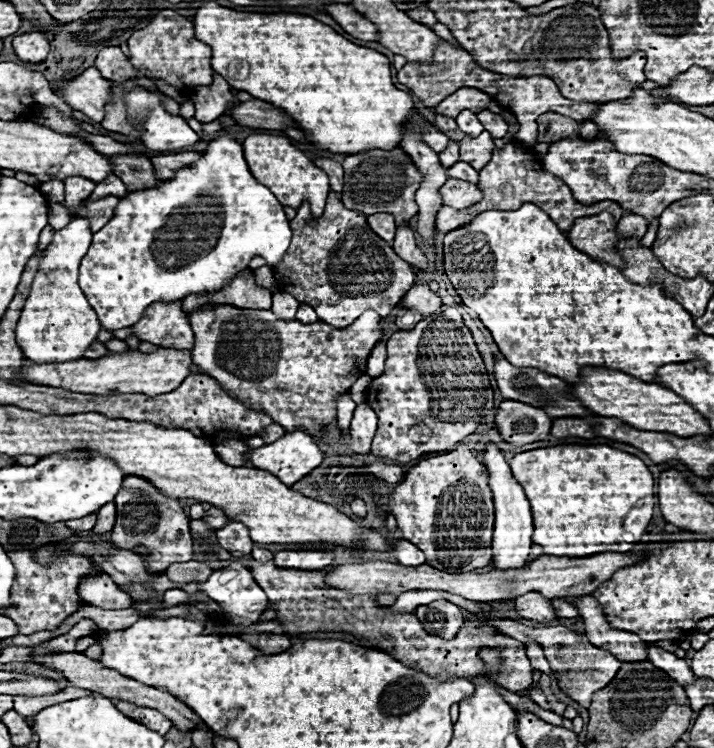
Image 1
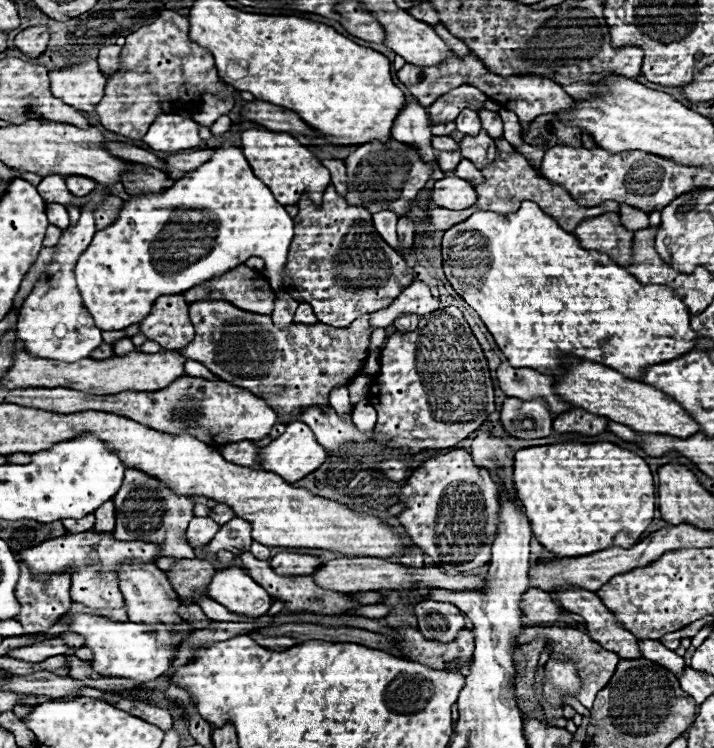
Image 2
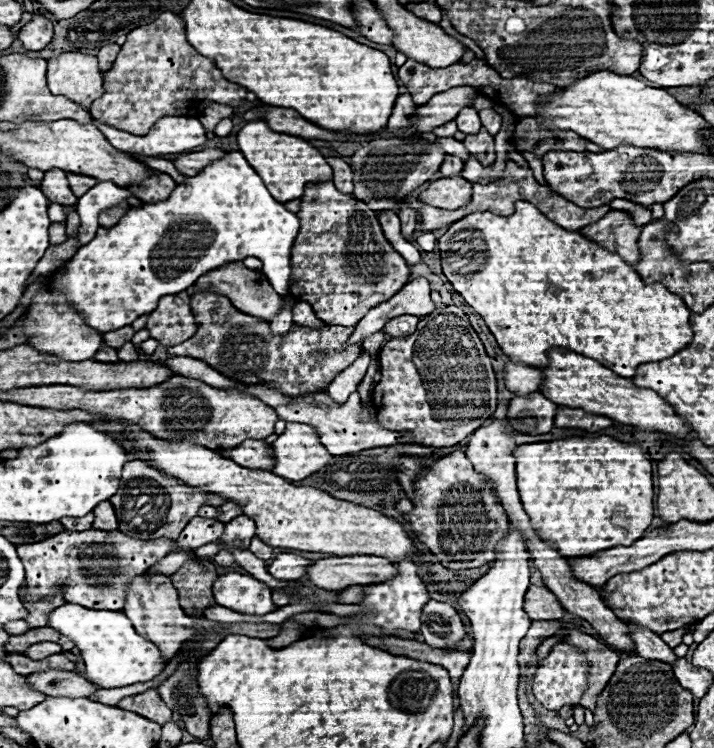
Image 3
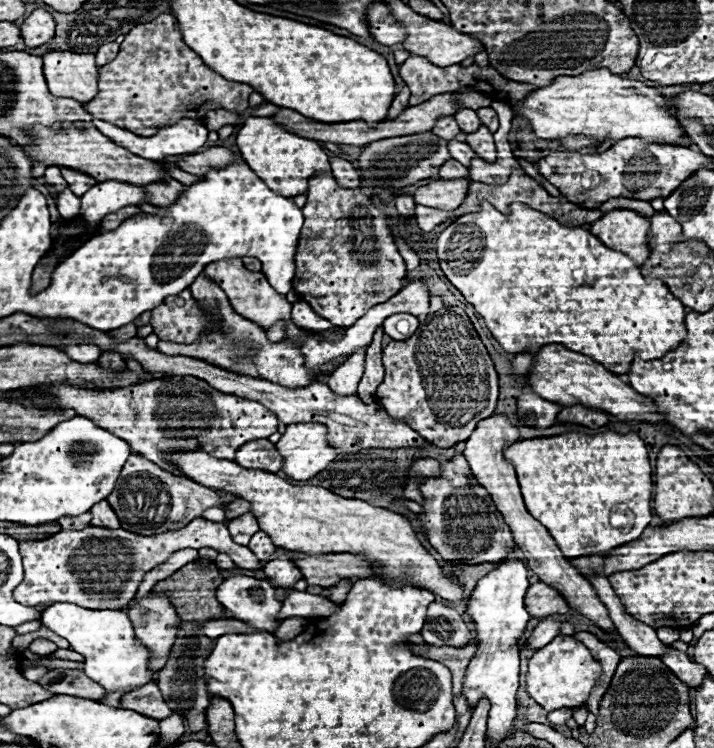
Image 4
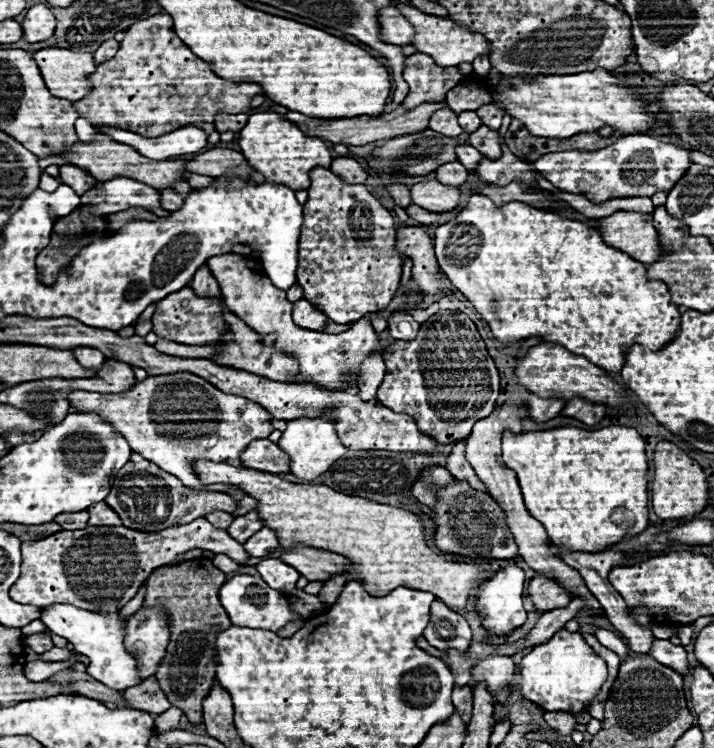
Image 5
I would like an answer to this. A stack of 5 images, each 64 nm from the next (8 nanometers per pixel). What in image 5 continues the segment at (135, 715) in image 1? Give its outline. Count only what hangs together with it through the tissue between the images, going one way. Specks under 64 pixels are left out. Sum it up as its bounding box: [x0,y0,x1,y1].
[124,676,170,714]

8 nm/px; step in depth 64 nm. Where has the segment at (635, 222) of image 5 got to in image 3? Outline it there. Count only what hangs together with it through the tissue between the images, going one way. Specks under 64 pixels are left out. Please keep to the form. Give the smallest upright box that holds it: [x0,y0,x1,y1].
[580,210,642,264]

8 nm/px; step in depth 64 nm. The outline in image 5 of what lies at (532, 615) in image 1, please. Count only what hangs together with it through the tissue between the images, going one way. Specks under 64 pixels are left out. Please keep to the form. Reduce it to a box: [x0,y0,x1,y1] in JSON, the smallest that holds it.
[528,574,570,610]

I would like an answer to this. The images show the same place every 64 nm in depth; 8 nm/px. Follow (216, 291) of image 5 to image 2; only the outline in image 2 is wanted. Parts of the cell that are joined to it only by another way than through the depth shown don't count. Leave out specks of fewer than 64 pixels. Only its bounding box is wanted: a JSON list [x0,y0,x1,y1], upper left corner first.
[178,300,368,424]

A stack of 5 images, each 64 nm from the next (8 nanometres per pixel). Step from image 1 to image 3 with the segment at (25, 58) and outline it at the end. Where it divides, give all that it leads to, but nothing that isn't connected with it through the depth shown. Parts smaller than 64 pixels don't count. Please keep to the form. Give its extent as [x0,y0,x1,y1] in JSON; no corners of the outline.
[18,14,52,50]

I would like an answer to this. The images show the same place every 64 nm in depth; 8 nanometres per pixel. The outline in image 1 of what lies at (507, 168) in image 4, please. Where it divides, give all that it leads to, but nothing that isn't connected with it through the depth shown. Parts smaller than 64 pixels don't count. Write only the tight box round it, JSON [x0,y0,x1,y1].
[448,162,478,184]

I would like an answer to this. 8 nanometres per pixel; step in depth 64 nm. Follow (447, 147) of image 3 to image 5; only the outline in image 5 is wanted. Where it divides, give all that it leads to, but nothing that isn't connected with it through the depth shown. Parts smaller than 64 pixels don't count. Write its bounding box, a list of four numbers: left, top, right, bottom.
[456,144,484,170]

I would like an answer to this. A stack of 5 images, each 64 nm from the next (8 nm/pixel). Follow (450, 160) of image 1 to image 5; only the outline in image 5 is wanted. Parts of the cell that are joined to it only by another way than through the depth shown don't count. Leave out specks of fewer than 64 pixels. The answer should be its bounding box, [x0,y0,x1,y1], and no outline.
[436,162,468,186]

